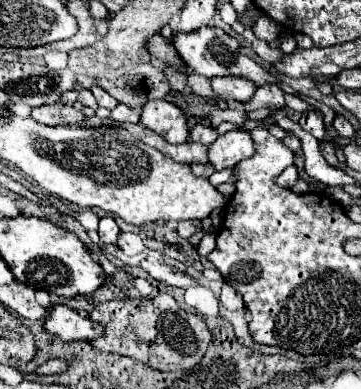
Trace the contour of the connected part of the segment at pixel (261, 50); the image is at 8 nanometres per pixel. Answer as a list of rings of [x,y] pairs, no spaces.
[[[236,21],[232,25],[232,28],[251,43],[255,53],[258,54],[264,62],[268,62],[268,64],[276,64],[276,62],[283,58],[284,53],[279,48],[271,48],[267,42],[258,39],[251,28],[245,27],[239,21]]]

